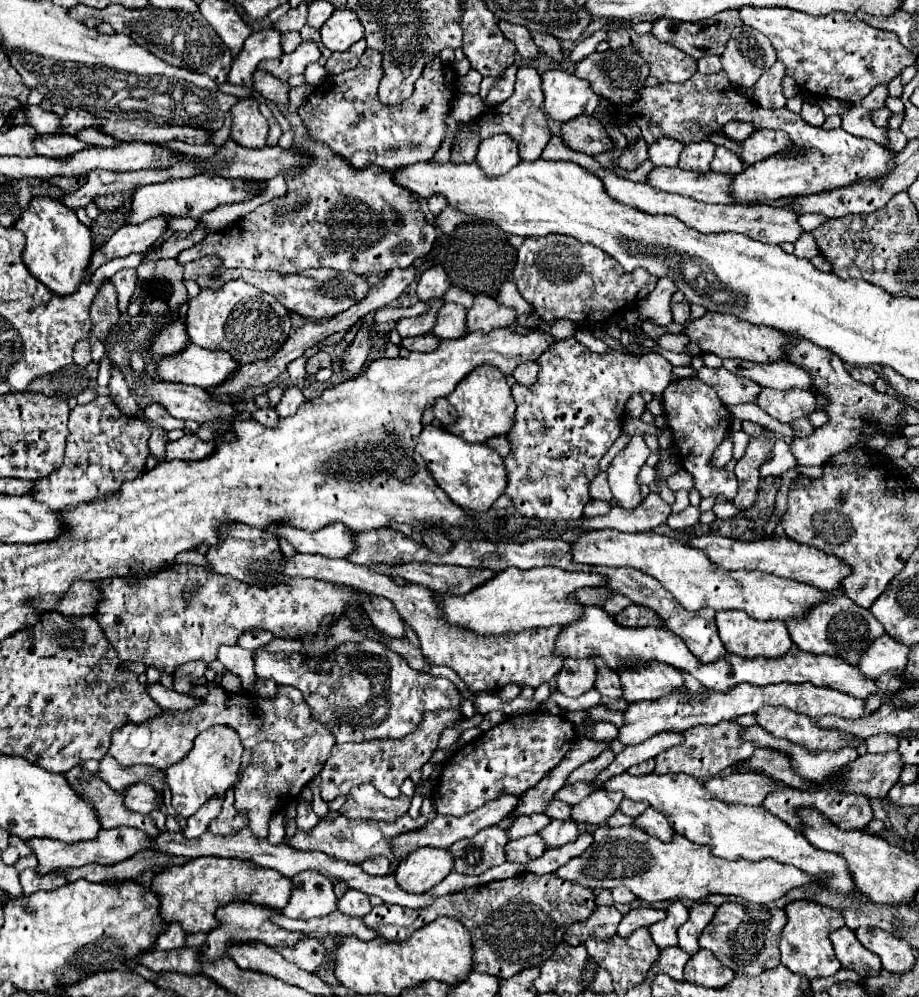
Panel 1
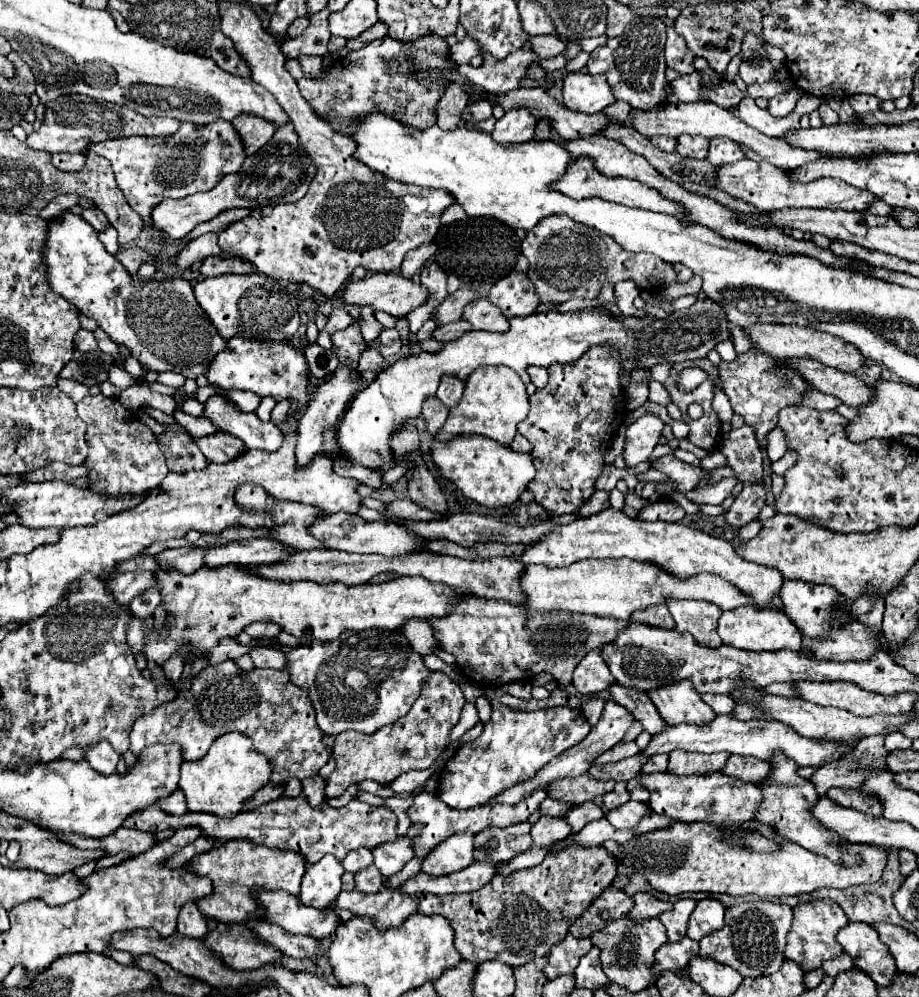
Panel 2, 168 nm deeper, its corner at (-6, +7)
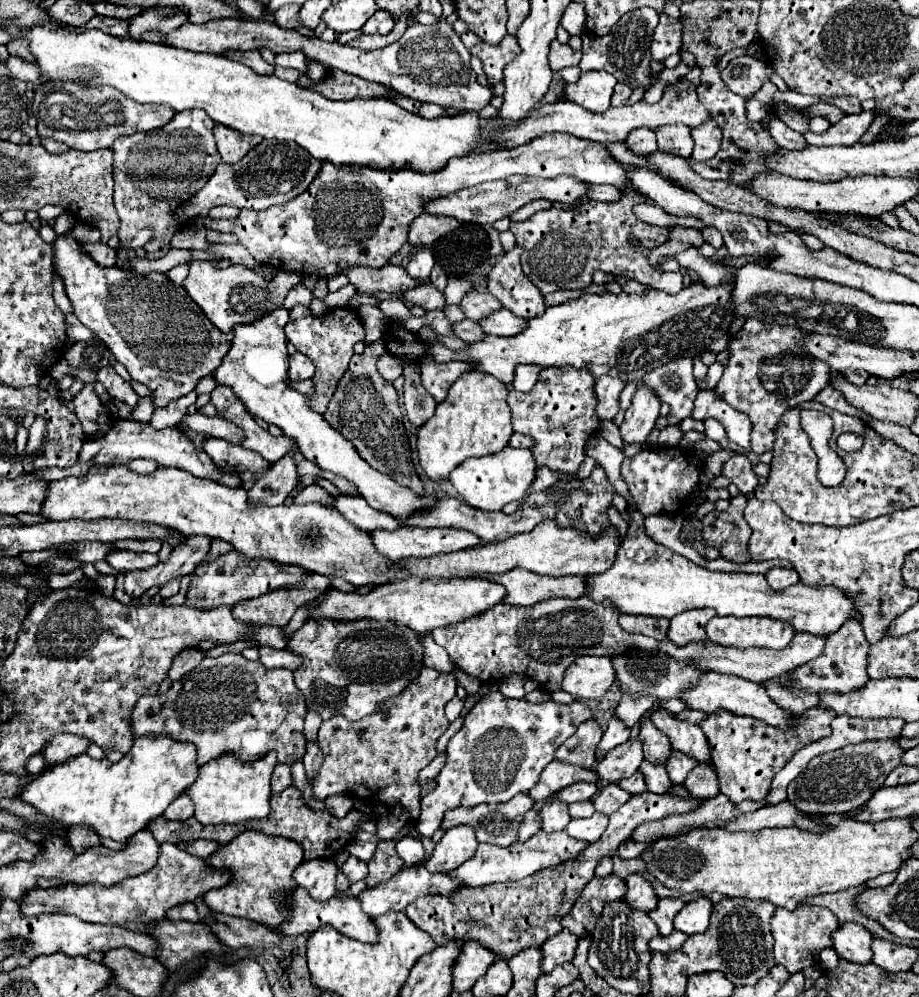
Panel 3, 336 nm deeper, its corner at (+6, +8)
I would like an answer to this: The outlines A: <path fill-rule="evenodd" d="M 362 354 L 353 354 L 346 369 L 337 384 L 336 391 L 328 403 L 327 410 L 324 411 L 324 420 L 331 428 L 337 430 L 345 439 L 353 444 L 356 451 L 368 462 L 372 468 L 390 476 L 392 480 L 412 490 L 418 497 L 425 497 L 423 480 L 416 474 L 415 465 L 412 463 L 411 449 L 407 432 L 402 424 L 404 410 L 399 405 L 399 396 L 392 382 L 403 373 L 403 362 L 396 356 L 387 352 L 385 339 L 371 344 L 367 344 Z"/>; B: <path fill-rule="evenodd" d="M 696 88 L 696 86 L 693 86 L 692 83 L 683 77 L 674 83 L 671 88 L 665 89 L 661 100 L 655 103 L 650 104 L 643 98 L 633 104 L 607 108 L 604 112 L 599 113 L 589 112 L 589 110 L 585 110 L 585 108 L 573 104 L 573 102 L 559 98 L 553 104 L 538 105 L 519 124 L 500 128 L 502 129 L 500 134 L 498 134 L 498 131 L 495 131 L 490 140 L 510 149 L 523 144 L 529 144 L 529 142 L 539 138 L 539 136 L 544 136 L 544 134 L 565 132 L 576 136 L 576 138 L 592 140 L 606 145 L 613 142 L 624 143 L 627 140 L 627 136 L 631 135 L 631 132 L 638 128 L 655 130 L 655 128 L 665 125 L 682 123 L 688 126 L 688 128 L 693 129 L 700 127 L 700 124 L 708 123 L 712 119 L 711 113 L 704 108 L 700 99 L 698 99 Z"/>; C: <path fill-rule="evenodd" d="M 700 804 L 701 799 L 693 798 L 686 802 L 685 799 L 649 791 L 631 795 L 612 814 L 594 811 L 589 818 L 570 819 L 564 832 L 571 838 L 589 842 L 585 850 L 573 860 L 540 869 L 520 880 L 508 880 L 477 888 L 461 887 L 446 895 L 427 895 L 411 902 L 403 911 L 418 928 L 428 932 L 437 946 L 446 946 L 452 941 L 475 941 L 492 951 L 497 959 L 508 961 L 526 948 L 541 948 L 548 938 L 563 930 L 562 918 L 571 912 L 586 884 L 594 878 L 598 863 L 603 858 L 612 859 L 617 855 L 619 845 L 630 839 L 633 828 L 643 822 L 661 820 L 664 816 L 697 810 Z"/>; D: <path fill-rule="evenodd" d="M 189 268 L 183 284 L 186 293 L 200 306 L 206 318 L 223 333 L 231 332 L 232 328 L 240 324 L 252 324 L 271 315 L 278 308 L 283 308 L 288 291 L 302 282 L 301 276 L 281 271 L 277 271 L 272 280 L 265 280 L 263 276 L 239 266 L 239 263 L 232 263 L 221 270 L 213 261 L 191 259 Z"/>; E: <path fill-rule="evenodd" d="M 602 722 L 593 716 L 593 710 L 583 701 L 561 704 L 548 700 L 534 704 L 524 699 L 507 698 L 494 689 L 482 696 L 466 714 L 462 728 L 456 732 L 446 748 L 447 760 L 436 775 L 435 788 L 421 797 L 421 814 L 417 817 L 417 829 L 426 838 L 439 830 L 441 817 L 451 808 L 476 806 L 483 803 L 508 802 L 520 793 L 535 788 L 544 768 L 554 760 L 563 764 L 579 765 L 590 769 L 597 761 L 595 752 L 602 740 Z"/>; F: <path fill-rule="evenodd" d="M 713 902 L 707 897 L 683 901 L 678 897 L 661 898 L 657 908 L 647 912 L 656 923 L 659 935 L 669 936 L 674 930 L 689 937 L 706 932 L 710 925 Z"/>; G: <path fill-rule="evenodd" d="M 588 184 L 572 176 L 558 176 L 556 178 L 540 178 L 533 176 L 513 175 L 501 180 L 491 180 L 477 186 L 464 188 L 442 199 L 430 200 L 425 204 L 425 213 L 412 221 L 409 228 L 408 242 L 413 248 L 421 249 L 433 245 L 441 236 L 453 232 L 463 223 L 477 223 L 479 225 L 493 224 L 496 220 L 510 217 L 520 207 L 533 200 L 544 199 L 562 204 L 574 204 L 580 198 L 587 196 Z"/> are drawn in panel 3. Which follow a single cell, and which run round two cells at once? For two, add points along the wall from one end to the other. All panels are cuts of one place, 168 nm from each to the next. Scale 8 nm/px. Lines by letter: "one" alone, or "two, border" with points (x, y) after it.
A: two, border (386, 350), (377, 359), (376, 368), (385, 379), (391, 382)
B: one
C: two, border (609, 815), (608, 822), (601, 835), (589, 843)
D: one
E: two, border (593, 717), (586, 719), (556, 749), (553, 753), (554, 759)
F: two, border (686, 902), (673, 918), (672, 924), (675, 929)
G: two, border (425, 213), (451, 215), (461, 224)

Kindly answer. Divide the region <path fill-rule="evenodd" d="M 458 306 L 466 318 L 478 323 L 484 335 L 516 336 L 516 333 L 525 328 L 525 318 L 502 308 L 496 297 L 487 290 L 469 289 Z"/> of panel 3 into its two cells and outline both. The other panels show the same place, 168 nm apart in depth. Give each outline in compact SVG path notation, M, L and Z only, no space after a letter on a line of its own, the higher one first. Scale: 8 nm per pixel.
M475 288L469 289L468 293L465 293L462 302L458 306L462 308L464 316L474 322L502 308L496 297L490 295L487 290L479 291L479 289Z
M500 308L489 313L489 316L481 317L477 323L484 335L507 337L516 336L516 333L524 329L526 320L513 315L505 308Z

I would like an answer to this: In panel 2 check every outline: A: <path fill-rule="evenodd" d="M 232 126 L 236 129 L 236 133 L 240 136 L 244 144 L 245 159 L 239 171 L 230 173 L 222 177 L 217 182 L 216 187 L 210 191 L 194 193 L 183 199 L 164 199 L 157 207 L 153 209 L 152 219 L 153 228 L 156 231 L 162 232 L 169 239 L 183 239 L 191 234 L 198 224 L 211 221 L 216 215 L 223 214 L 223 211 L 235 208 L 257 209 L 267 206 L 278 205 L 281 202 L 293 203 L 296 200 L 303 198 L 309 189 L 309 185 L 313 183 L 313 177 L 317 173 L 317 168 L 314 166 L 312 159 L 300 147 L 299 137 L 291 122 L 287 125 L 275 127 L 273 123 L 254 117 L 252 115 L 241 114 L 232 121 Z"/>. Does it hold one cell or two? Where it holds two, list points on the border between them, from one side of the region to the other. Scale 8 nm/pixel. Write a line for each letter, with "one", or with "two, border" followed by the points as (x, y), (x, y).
A: two, border (277, 128), (266, 144), (257, 151), (245, 156)

